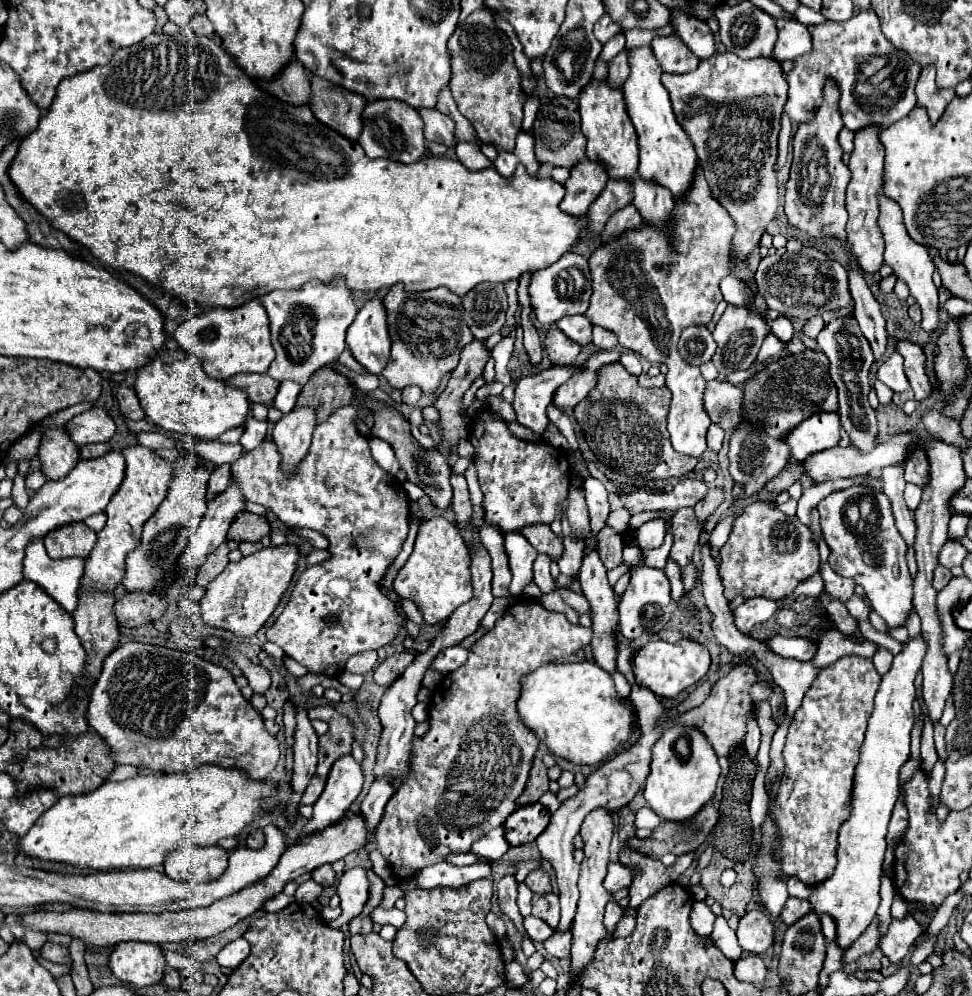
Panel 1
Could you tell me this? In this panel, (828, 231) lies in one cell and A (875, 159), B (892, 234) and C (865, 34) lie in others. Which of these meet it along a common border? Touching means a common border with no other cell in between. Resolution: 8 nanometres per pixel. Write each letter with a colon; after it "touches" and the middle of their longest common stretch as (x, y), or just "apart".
A: touches (845, 203)
B: apart
C: touches (822, 101)

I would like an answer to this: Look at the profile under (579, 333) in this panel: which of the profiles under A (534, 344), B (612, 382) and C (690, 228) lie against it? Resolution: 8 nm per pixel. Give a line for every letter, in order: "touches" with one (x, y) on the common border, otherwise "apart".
A: apart
B: apart
C: touches (588, 319)

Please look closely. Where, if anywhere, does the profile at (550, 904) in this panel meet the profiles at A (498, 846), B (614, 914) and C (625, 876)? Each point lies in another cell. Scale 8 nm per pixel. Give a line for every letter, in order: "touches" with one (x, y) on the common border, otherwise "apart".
A: apart
B: apart
C: apart

